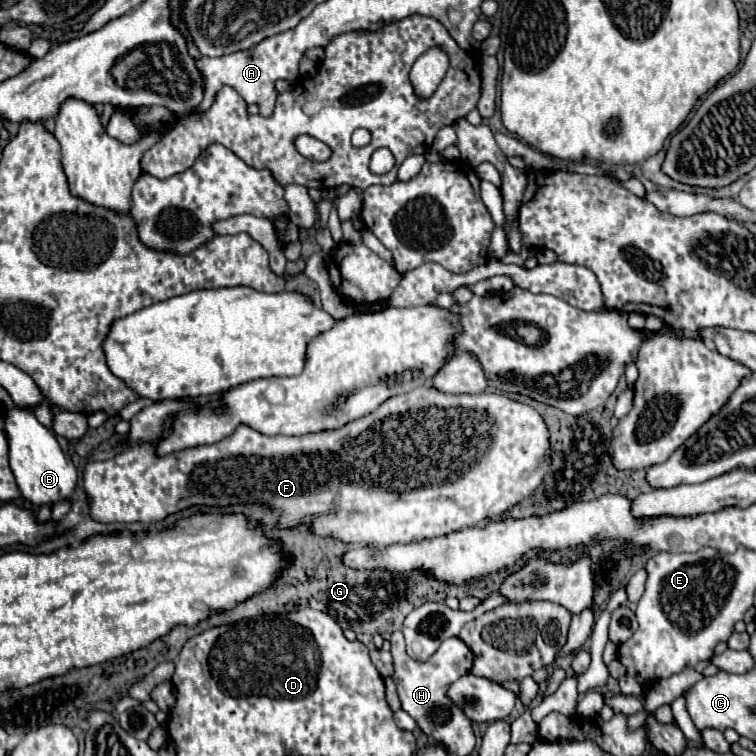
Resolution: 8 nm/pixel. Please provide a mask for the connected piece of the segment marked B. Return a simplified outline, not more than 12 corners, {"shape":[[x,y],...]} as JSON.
{"shape":[[9,409],[9,463],[35,507],[69,501],[77,469],[55,433]]}

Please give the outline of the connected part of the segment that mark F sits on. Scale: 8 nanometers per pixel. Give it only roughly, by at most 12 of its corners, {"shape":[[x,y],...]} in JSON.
{"shape":[[417,387],[335,431],[239,425],[83,469],[91,519],[261,501],[355,545],[531,495],[541,415]]}

